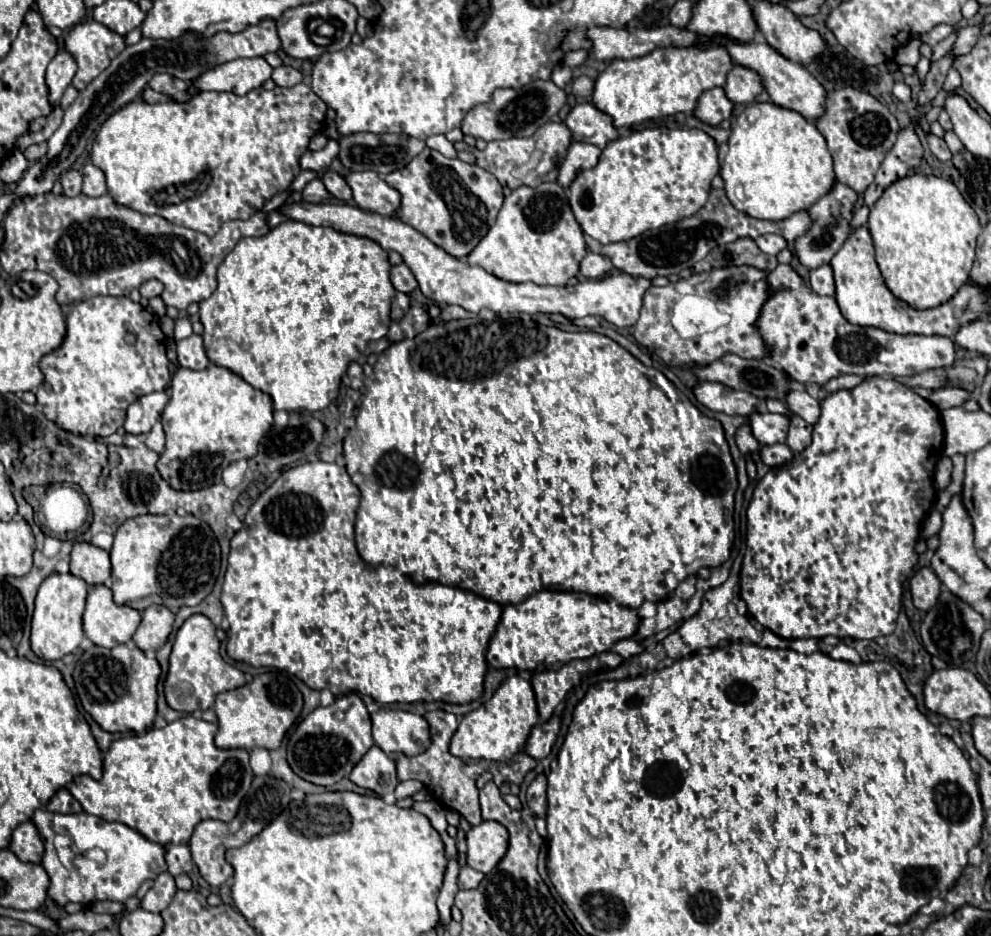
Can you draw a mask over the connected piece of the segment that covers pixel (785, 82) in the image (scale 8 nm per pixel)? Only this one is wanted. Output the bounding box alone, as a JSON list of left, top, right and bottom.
[727,41,827,121]

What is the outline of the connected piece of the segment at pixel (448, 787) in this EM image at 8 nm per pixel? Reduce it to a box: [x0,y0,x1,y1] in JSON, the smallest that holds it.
[393,711,485,825]

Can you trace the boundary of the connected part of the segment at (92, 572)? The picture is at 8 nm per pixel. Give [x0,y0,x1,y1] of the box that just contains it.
[71,541,111,585]

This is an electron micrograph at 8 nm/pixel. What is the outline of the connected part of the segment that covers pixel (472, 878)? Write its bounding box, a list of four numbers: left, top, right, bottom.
[459,865,483,889]

